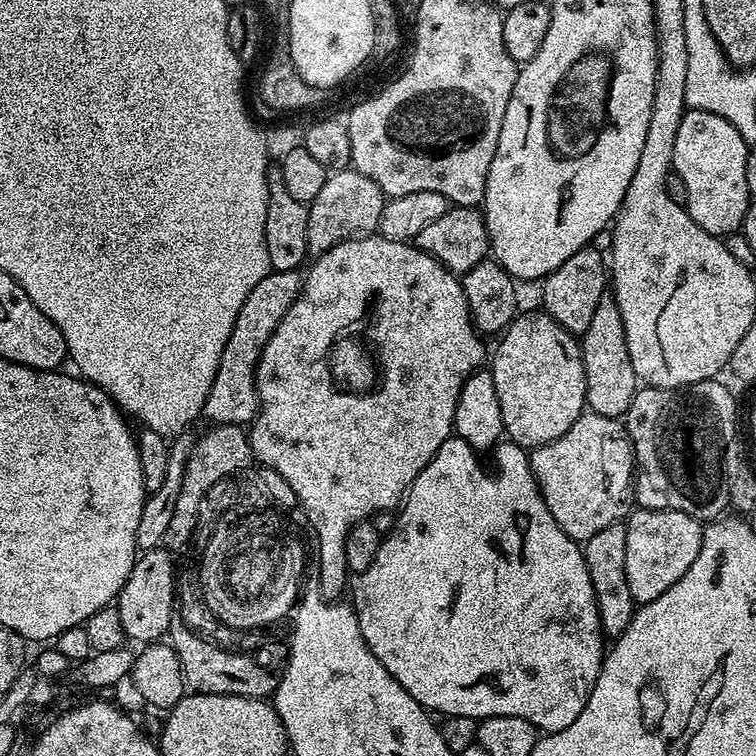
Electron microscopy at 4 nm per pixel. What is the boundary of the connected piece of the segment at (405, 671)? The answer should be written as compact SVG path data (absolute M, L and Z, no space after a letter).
M453 434L449 436L446 442L442 442L442 446L438 446L438 454L434 454L432 461L422 470L422 474L418 474L418 478L414 478L414 482L408 487L408 494L404 497L402 507L399 509L399 512L401 511L400 517L397 518L396 525L392 528L392 533L390 533L389 536L388 534L385 535L383 539L381 539L374 562L370 564L368 570L355 577L356 589L353 590L350 600L356 610L358 626L362 630L362 638L366 638L366 646L370 646L374 658L378 658L378 662L382 662L382 666L386 666L386 670L389 674L391 674L391 676L394 677L424 708L431 710L433 713L440 712L439 714L443 714L444 716L469 716L470 718L474 718L477 722L490 718L491 716L526 718L526 722L533 724L541 733L561 732L562 730L566 730L566 726L570 726L570 722L574 722L574 718L578 718L578 714L582 714L582 710L586 706L586 702L594 690L594 682L598 682L598 674L604 666L606 637L604 631L600 629L600 615L598 614L598 606L596 605L594 586L590 582L590 570L586 570L583 547L581 547L577 541L571 540L571 538L569 538L558 526L558 522L554 522L554 514L550 514L550 510L546 510L546 502L542 498L540 487L532 473L532 462L529 453L521 448L519 444L501 442L496 445L494 455L496 455L496 473L491 476L491 474L480 465L481 457L477 452L475 452L466 441L460 439L459 436Z

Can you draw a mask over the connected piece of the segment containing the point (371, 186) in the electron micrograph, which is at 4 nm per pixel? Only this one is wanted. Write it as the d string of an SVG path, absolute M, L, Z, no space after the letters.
M351 166L342 172L329 174L322 190L318 190L318 198L314 198L308 205L309 253L326 252L335 244L349 239L350 234L357 231L356 224L379 225L385 199L384 192L377 184L370 182L370 178L366 178Z

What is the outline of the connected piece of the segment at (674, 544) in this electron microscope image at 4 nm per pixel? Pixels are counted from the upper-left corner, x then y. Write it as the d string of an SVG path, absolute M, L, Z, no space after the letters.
M637 507L626 523L626 586L630 586L630 594L637 605L649 604L658 594L666 594L666 590L690 570L694 558L698 558L704 528L701 521L690 514L669 508Z

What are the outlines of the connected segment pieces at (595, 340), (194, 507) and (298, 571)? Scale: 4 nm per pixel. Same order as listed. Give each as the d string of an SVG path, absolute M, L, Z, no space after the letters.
M606 294L598 302L598 310L594 310L594 319L590 326L586 326L584 335L579 337L580 353L586 374L586 398L584 399L587 411L597 412L602 416L623 417L628 411L630 402L638 391L636 371L630 362L630 350L626 350L626 330L622 326L622 314L618 314L618 306L611 295Z
M214 424L208 428L210 429L200 438L198 436L193 443L185 464L174 516L170 518L169 527L167 527L163 538L163 548L172 554L178 554L178 551L189 542L198 522L202 502L210 488L217 487L224 478L237 475L238 471L247 466L248 460L253 459L252 446L248 443L247 431L241 425Z
M244 512L240 518L226 516L219 520L209 536L200 562L200 588L203 605L221 625L232 628L260 628L272 624L293 611L301 595L300 579L304 576L304 548L284 529L276 516L264 512Z

